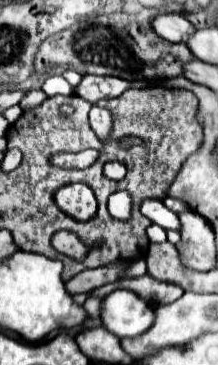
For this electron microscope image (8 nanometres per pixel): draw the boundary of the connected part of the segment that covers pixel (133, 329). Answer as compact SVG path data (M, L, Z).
M114 290L104 300L102 322L118 338L136 338L154 324L154 308L132 290Z

